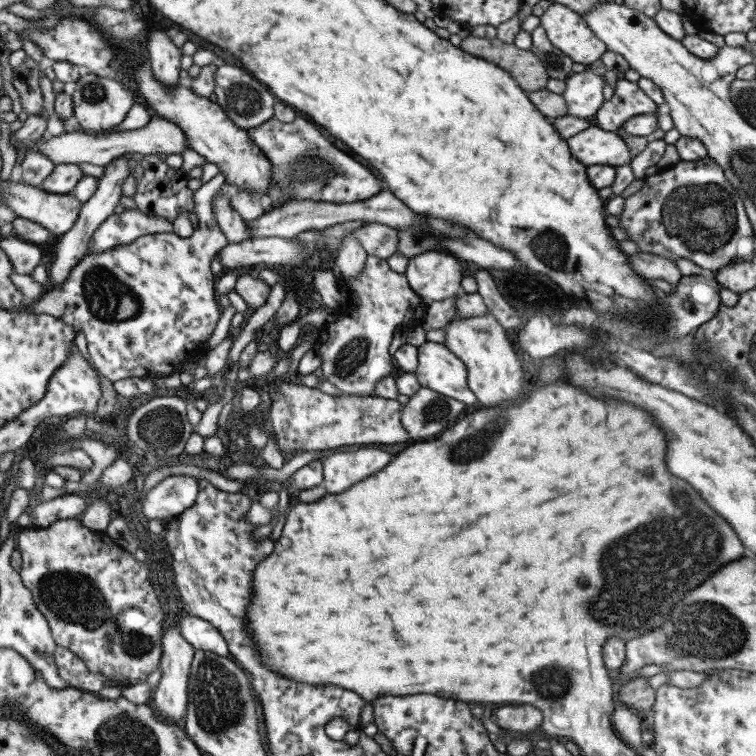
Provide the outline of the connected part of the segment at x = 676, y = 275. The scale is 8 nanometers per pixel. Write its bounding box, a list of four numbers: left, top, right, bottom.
[628,253,683,285]

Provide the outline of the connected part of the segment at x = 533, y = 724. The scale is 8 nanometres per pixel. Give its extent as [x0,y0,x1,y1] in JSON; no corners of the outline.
[496,704,543,733]

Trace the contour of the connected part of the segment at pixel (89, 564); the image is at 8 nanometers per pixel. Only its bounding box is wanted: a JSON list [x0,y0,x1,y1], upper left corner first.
[18,518,164,687]

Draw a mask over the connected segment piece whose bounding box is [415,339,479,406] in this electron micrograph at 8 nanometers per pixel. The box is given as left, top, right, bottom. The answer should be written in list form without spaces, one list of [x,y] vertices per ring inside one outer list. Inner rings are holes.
[[[428,339],[418,351],[415,375],[421,387],[428,387],[470,406],[479,400],[467,383],[466,365],[445,345]]]

